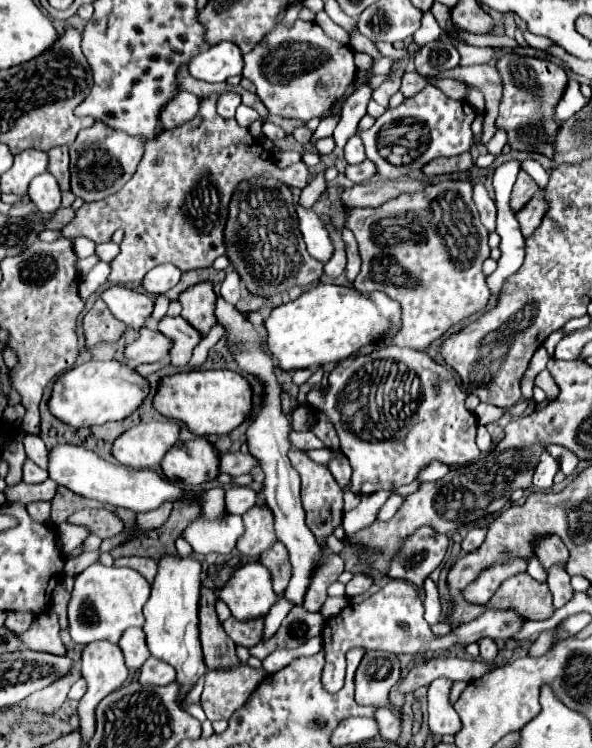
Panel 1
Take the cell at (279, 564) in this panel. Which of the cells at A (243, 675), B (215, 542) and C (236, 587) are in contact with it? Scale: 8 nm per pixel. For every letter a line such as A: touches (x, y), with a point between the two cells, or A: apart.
A: apart
B: apart
C: touches (270, 578)

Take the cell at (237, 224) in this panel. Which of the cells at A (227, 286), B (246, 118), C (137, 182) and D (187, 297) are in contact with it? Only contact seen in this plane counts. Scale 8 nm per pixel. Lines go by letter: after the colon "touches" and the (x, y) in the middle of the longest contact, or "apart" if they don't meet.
A: touches (238, 276)
B: apart
C: touches (228, 205)
D: apart

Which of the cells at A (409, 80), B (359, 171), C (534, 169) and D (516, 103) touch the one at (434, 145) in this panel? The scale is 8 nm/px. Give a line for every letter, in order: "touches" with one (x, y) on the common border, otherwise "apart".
A: touches (417, 92)
B: touches (374, 164)
C: apart
D: apart

